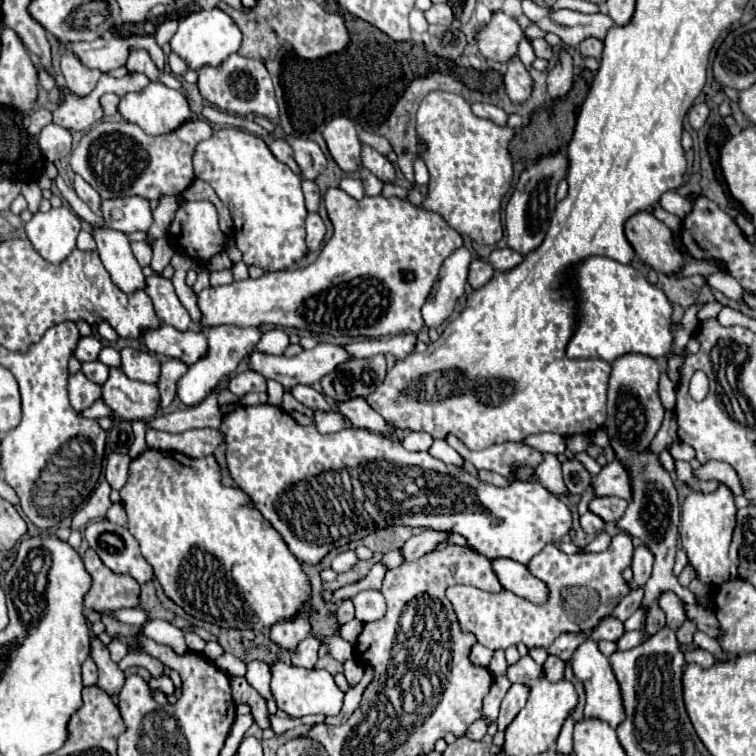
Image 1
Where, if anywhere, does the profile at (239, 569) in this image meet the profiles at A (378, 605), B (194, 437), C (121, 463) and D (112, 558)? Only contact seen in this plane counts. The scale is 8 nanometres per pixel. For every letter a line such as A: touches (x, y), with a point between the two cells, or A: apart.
A: apart
B: touches (179, 452)
C: touches (127, 475)
D: touches (140, 549)

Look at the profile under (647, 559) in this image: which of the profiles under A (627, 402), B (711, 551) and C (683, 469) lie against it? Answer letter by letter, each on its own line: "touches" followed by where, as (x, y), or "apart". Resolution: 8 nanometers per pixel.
A: touches (653, 563)
B: apart
C: apart

